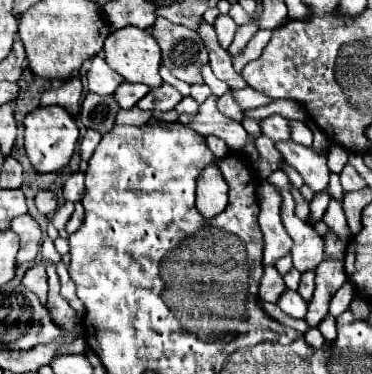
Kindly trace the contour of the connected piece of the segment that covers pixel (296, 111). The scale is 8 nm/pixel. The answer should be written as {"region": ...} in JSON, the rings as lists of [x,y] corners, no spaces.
{"region":[[[274,100],[268,106],[248,110],[246,114],[256,120],[262,120],[262,116],[270,116],[270,114],[284,114],[284,118],[290,118],[290,120],[304,120],[306,118],[304,108],[294,100]]]}

